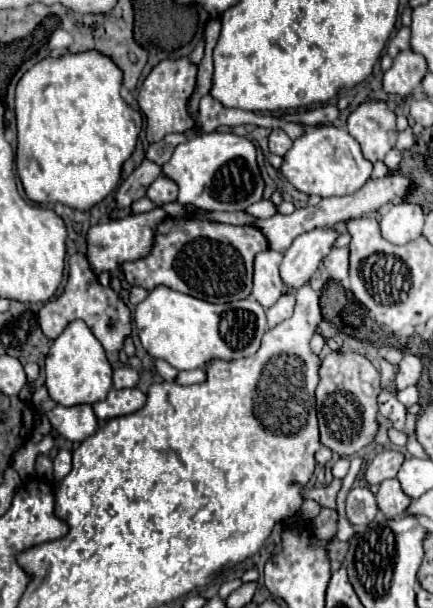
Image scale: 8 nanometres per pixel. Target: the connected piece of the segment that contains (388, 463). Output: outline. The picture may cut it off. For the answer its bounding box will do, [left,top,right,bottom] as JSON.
[366,450,404,484]

